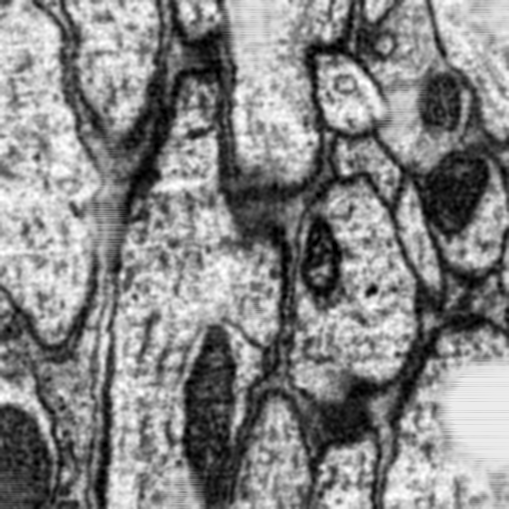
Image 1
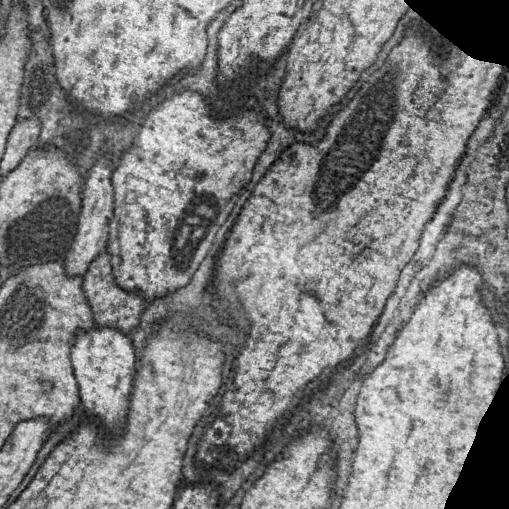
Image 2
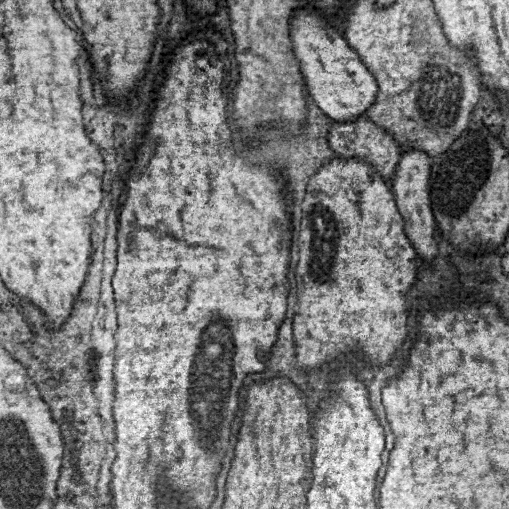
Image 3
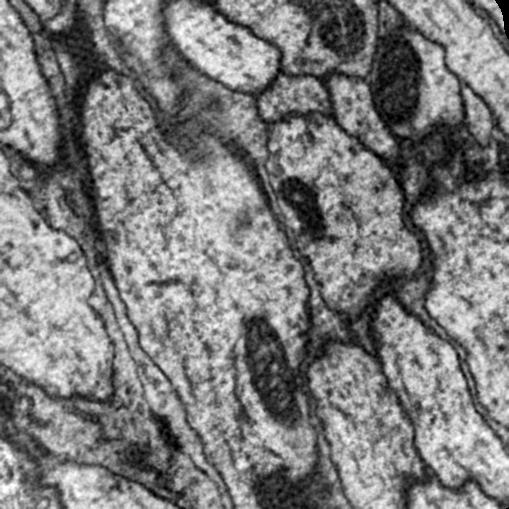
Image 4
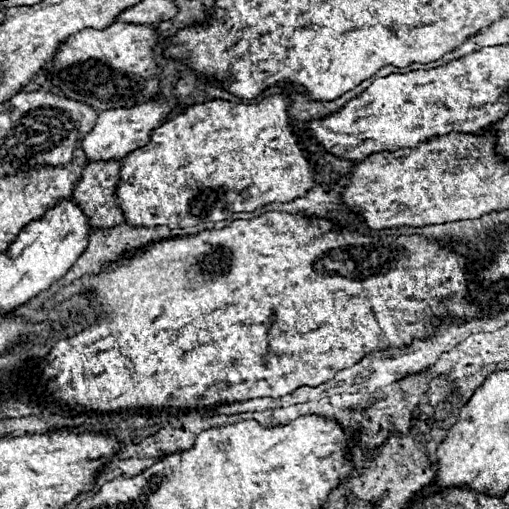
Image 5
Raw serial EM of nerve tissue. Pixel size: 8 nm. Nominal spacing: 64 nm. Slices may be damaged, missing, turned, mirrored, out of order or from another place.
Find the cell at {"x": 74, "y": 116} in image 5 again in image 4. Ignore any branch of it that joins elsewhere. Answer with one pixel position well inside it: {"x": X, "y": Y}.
{"x": 289, "y": 0}

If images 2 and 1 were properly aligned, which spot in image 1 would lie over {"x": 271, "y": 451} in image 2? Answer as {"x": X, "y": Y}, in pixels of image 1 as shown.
{"x": 156, "y": 84}

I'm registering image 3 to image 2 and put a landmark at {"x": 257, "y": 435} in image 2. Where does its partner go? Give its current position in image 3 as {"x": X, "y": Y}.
{"x": 175, "y": 93}

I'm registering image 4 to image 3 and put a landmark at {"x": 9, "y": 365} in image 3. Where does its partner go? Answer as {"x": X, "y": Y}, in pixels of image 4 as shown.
{"x": 91, "y": 468}

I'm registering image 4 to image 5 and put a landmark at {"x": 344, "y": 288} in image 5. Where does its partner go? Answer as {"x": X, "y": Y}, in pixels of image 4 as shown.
{"x": 238, "y": 348}

